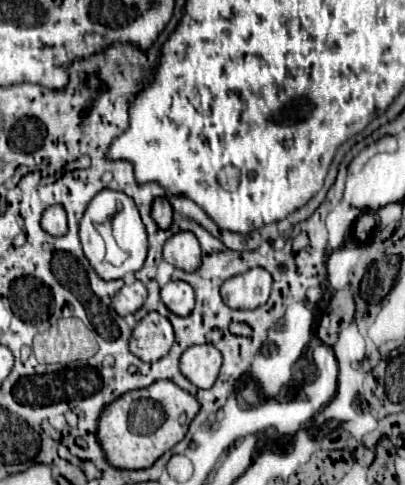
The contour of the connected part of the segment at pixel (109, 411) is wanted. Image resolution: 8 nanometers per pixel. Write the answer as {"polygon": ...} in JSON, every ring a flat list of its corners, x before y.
{"polygon":[[158,380,148,388,130,390,120,396,120,400,104,406,104,412,98,418,98,444,102,446,108,464,114,468,150,468,164,452,174,448,184,438,198,410,200,404,192,394,184,392,170,380]]}

